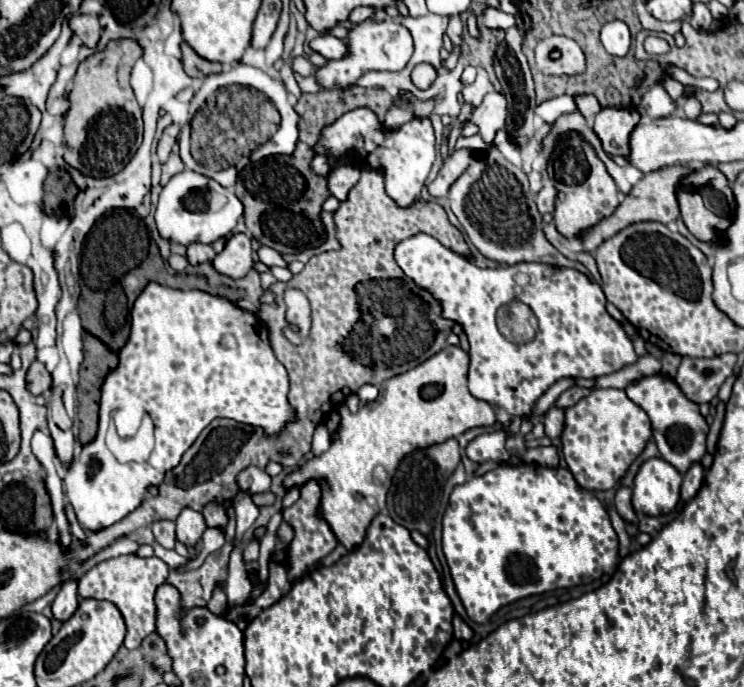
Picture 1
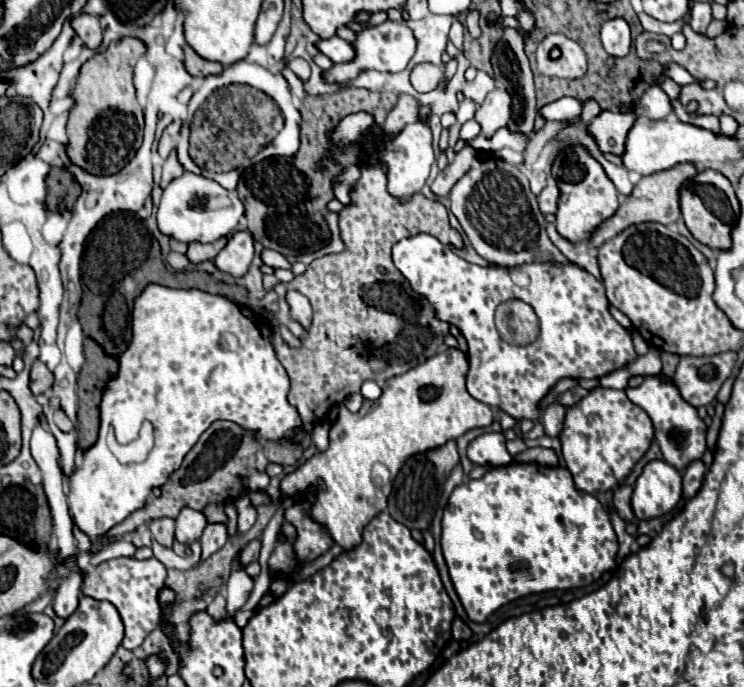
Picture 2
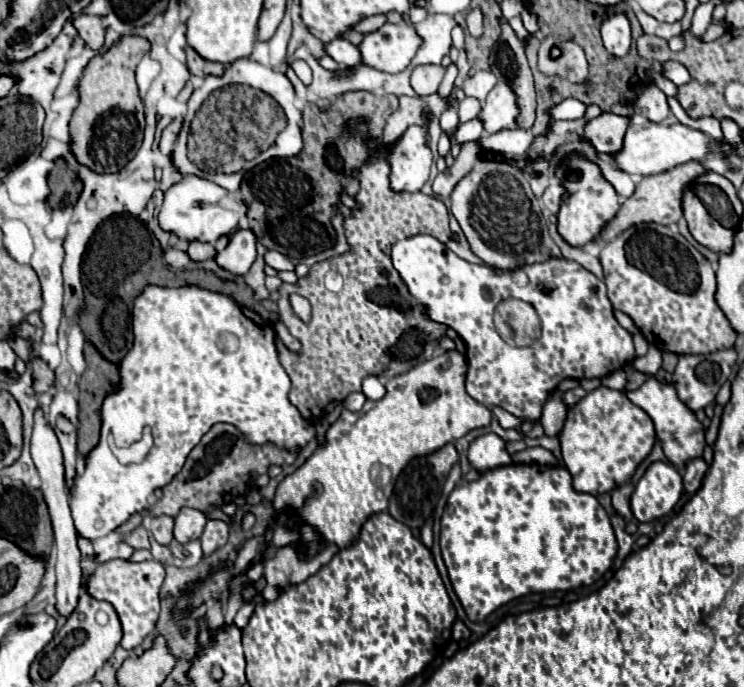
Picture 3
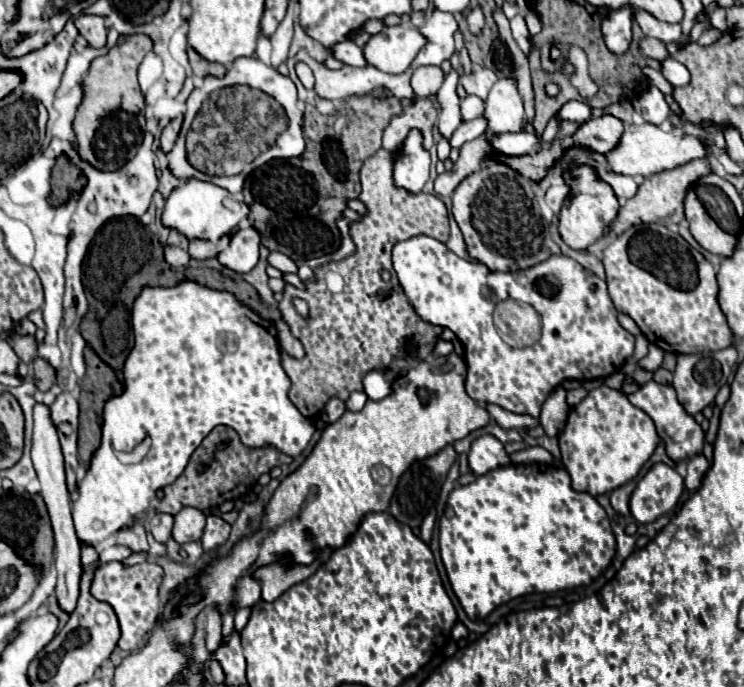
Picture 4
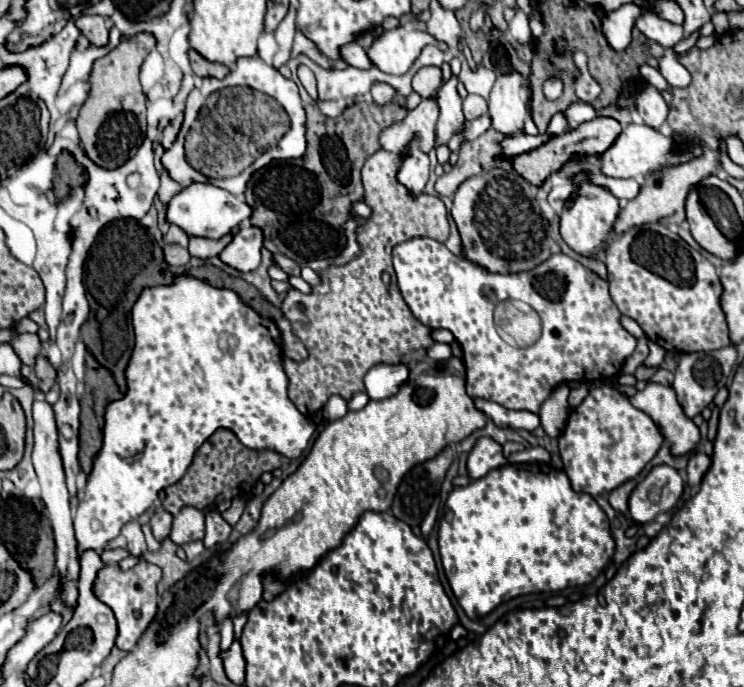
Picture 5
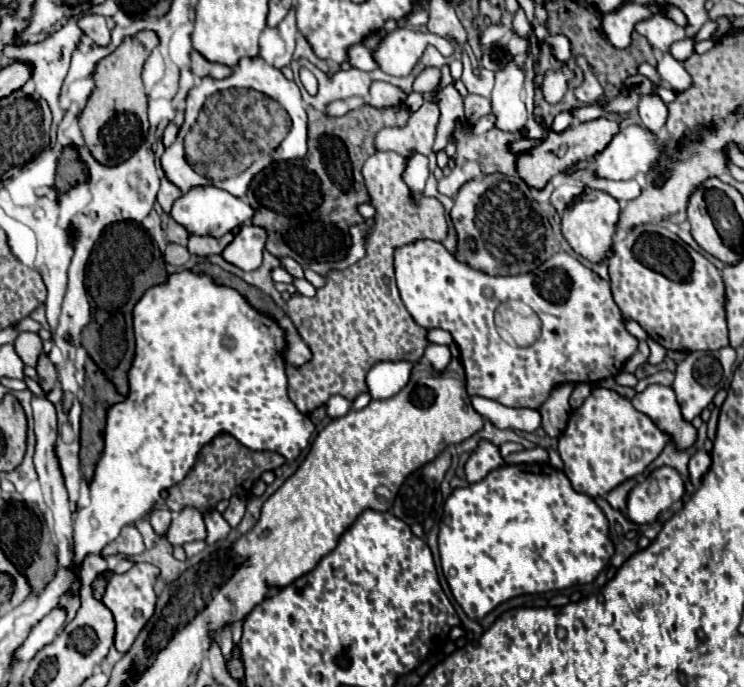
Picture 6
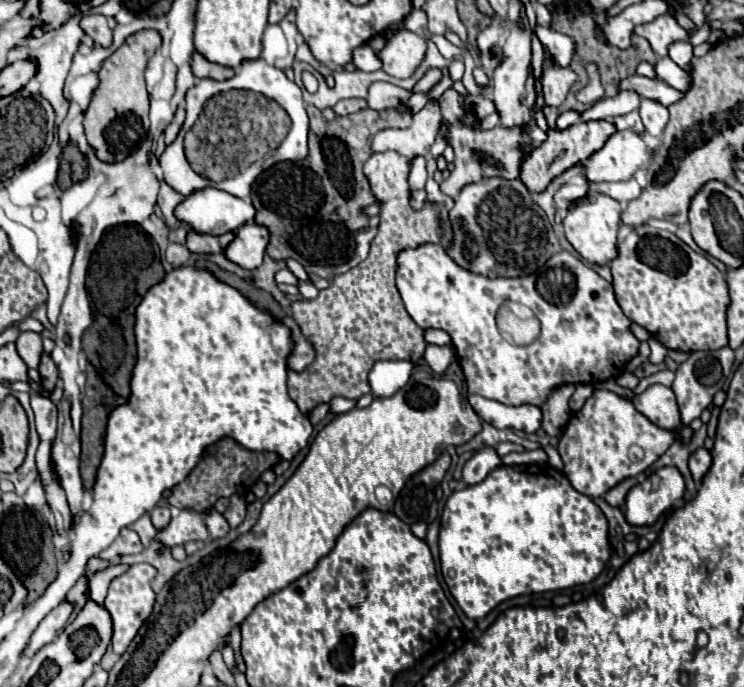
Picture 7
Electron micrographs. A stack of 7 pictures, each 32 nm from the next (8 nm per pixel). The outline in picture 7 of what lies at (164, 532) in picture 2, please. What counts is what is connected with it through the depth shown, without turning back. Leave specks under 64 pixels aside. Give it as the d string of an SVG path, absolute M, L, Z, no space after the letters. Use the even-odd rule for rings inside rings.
M156 506L152 512L150 512L150 516L152 516L152 524L160 530L160 528L164 528L168 522L170 522L170 510L168 510L168 506Z

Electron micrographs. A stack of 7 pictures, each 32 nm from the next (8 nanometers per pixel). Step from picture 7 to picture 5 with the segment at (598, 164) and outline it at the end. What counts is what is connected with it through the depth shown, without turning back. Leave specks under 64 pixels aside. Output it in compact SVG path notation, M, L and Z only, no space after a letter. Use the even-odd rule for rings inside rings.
M611 104L605 108L597 110L598 116L612 117L619 121L622 125L622 134L614 140L612 148L608 148L608 152L600 154L600 170L604 176L610 178L636 178L638 174L648 174L654 172L662 166L670 166L670 164L678 164L684 162L692 156L698 156L700 150L696 146L682 146L682 154L674 154L674 140L670 136L660 134L658 130L652 130L646 124L634 124L631 111L628 109L620 109L615 104Z

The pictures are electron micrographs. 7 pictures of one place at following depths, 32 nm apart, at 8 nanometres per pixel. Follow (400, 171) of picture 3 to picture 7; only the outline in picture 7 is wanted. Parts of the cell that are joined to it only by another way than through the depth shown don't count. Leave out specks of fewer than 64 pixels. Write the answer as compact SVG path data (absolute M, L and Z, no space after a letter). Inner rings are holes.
M422 156L412 160L408 182L410 182L410 190L422 190L426 186L426 160Z

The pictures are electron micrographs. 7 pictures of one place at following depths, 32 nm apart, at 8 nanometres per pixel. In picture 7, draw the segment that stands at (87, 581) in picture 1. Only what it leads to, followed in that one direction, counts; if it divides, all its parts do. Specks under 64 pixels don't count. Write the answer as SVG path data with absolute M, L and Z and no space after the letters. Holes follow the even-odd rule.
M134 564L118 578L112 580L110 588L108 588L108 596L106 596L106 610L112 616L112 650L116 654L122 654L128 644L132 642L132 638L136 636L138 628L142 626L142 622L150 616L152 612L152 604L154 604L154 590L150 586L152 578L154 578L156 570L150 564Z

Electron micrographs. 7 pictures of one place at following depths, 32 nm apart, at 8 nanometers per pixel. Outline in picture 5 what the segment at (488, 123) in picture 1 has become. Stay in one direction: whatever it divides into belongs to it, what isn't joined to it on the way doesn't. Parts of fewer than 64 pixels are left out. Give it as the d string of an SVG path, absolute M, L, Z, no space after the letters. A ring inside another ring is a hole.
M514 68L496 78L490 92L488 108L492 118L492 128L504 134L518 134L524 130L524 120L528 116L524 102L524 78Z

